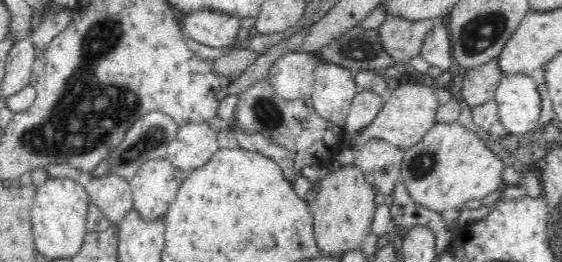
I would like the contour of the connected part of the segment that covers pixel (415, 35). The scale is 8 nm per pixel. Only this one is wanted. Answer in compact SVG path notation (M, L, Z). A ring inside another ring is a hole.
M387 17L377 28L377 35L382 48L391 57L393 62L399 65L409 64L416 56L420 56L423 38L426 33L435 25L436 20L408 20L407 18Z

